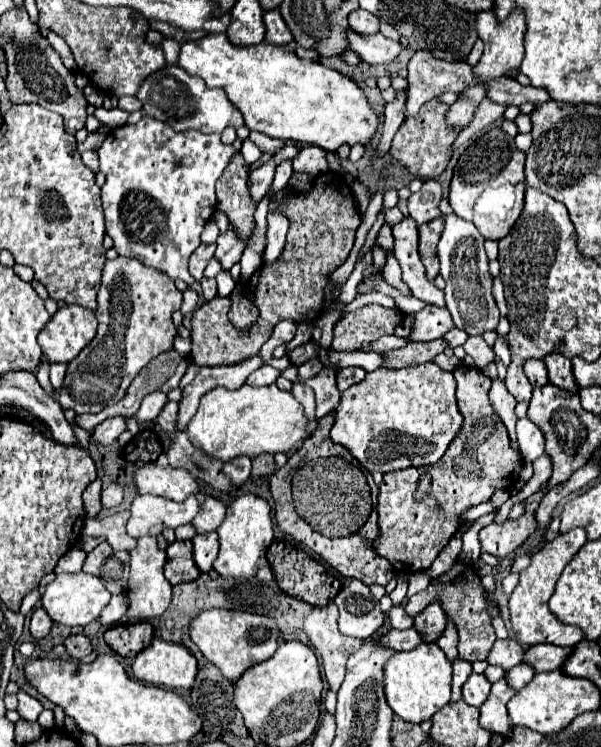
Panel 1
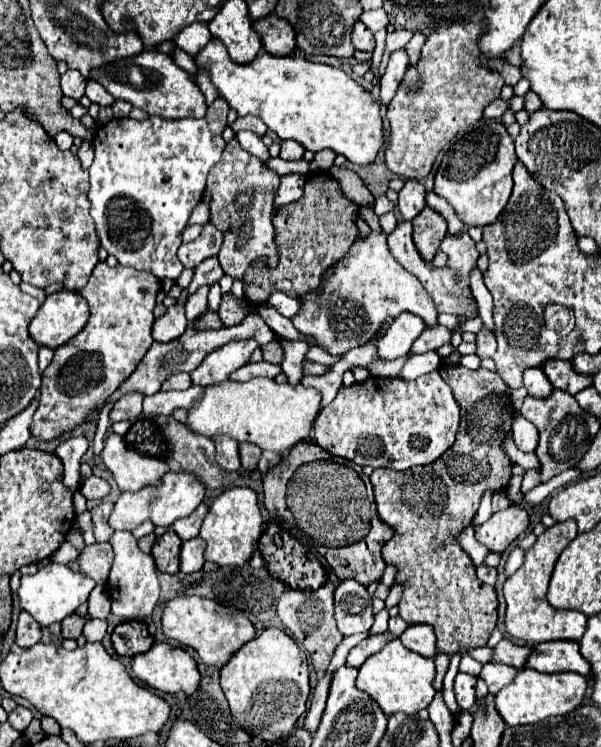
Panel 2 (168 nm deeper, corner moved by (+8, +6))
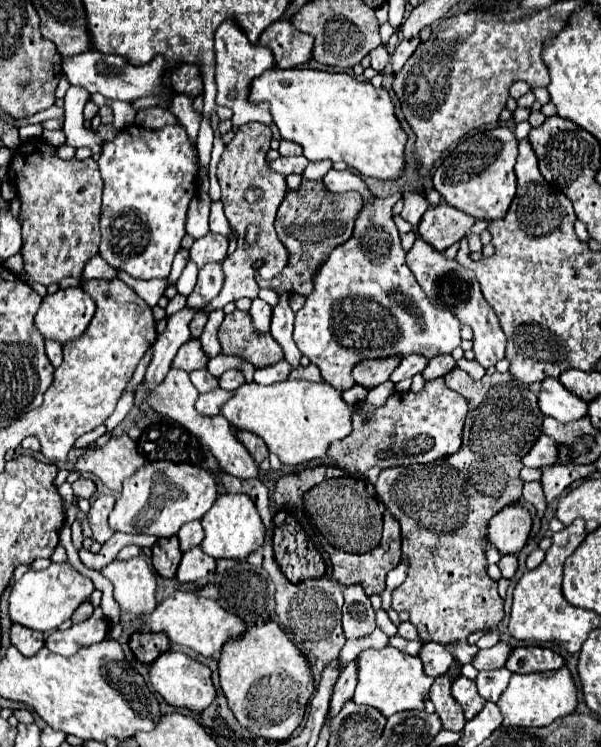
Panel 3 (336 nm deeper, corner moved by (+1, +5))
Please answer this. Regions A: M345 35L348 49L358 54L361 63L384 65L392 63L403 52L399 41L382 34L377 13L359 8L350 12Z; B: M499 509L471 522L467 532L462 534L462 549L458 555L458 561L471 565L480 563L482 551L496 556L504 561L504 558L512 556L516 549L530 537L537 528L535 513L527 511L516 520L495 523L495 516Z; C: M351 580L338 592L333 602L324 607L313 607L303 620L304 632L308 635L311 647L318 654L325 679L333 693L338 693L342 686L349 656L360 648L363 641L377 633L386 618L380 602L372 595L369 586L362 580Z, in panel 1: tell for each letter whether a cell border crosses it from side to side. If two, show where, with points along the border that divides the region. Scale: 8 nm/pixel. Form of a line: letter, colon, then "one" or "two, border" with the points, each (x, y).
A: two, border (349, 25), (362, 33), (379, 31)
B: two, border (494, 523), (489, 523), (479, 531), (478, 540), (482, 550)
C: two, border (333, 601), (338, 612), (337, 627), (344, 634), (352, 635), (362, 641)

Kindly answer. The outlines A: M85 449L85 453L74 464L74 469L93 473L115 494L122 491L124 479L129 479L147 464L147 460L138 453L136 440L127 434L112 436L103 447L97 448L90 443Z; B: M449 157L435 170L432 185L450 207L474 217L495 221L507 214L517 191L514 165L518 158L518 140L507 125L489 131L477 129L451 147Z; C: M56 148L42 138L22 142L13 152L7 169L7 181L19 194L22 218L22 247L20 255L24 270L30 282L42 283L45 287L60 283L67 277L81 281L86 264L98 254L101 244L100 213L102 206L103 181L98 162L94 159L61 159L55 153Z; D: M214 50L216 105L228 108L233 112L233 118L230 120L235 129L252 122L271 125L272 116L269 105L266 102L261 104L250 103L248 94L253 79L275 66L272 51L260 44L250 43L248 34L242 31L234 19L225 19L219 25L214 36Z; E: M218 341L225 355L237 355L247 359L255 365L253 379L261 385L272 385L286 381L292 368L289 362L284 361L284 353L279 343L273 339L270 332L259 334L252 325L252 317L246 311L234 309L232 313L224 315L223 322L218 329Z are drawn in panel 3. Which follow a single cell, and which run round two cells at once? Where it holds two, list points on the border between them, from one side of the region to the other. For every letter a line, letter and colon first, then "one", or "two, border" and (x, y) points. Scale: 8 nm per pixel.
A: one
B: one
C: one
D: one
E: two, border (283, 360), (269, 364), (256, 368)

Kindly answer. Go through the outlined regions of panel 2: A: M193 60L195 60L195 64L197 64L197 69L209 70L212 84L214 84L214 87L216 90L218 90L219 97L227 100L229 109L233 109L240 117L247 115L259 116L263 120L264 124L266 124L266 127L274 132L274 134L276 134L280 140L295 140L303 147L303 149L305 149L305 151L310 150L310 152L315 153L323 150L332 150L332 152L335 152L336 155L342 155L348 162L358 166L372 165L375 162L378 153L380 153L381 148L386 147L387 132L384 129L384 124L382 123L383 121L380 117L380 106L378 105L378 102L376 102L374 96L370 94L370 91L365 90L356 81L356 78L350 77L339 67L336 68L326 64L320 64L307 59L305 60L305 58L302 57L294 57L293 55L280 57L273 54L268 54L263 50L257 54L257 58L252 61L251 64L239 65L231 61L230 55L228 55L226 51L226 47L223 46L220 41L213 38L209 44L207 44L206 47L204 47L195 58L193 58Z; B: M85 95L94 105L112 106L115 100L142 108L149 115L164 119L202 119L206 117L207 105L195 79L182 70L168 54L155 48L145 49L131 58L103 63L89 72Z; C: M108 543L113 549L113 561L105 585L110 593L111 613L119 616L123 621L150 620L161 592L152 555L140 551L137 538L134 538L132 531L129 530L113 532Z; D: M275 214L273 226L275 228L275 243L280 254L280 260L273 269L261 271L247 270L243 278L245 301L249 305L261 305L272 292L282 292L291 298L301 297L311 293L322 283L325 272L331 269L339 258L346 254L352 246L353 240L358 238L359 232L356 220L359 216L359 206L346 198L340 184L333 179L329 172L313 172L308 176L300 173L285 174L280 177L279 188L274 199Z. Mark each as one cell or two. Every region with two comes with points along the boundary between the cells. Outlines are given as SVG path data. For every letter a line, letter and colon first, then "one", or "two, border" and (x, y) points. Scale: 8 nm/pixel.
A: one
B: two, border (88, 80), (95, 80), (115, 99)
C: one
D: two, border (306, 176), (303, 194), (296, 201), (281, 205), (275, 209)

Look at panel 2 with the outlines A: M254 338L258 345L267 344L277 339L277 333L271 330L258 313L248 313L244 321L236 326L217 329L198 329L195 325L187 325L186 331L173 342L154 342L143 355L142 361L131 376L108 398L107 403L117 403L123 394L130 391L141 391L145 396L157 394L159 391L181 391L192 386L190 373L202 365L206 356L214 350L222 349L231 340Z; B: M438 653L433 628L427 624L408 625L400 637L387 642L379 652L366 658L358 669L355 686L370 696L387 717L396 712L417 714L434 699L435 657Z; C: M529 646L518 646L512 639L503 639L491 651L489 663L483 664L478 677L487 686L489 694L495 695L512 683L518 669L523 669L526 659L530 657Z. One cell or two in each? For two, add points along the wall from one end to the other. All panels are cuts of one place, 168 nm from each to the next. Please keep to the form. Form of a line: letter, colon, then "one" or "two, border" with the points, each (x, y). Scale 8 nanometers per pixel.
A: two, border (189, 373), (187, 371), (172, 373), (159, 386), (160, 390)
B: two, border (399, 637), (398, 639), (401, 643), (409, 649), (424, 657), (432, 657), (434, 659)
C: two, border (489, 663), (512, 665), (517, 669)

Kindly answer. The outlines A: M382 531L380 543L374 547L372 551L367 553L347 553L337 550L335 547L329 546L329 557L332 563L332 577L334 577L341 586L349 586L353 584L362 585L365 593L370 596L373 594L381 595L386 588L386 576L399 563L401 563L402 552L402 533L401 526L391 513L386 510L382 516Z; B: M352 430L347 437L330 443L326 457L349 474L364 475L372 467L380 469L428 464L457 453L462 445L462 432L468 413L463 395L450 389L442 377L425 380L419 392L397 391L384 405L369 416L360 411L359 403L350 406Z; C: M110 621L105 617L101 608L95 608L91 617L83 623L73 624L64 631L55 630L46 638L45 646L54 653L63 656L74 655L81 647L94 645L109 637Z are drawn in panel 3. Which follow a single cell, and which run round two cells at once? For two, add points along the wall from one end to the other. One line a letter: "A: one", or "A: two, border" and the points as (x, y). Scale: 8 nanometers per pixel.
A: one
B: one
C: one

